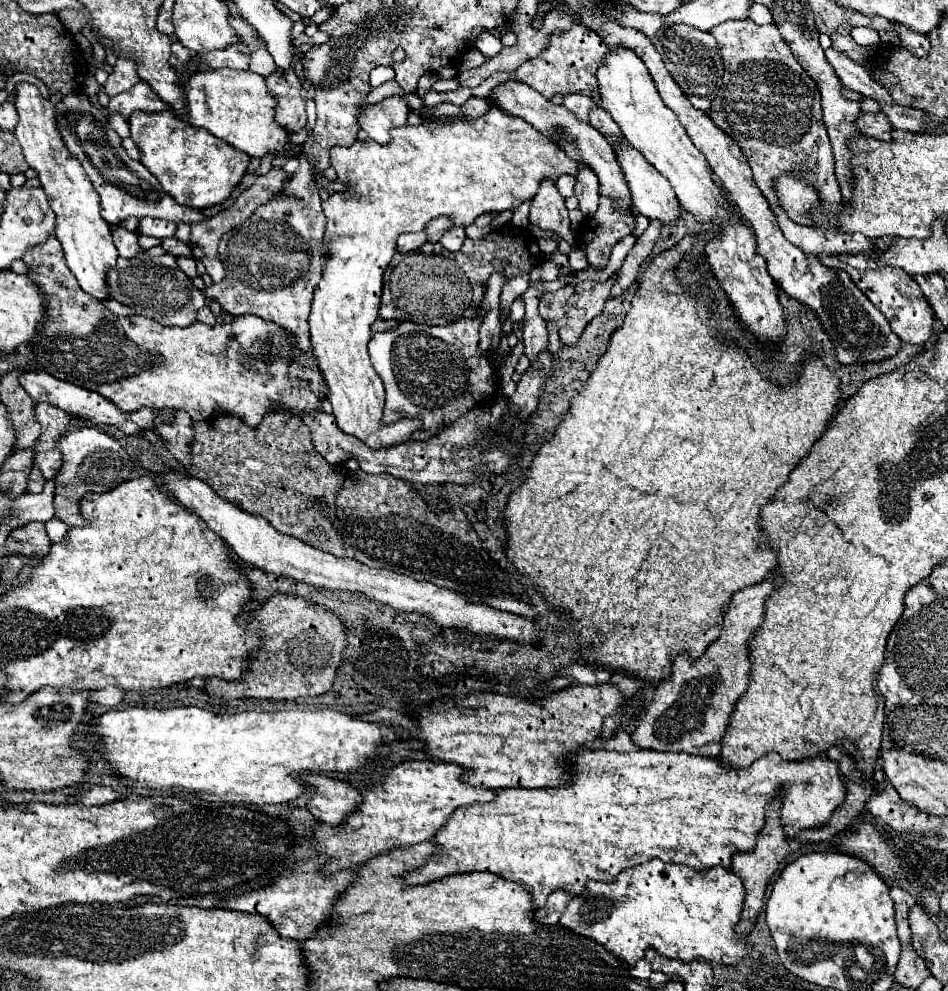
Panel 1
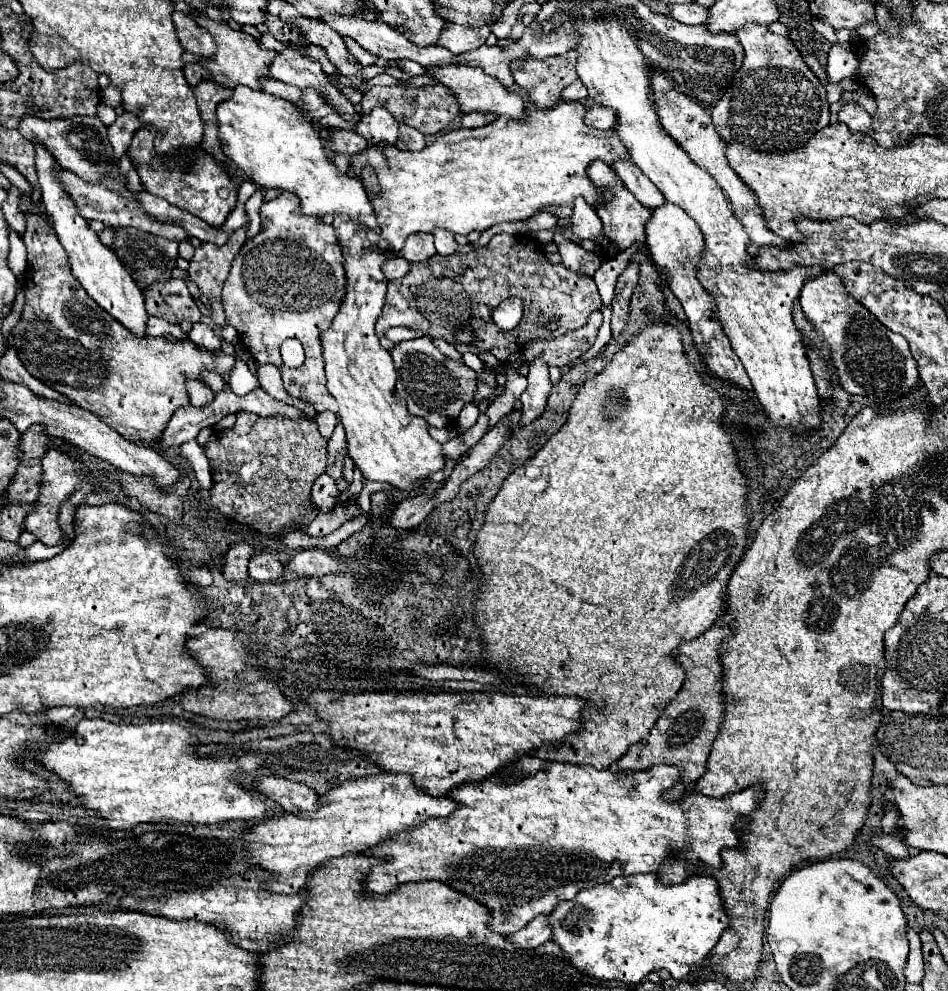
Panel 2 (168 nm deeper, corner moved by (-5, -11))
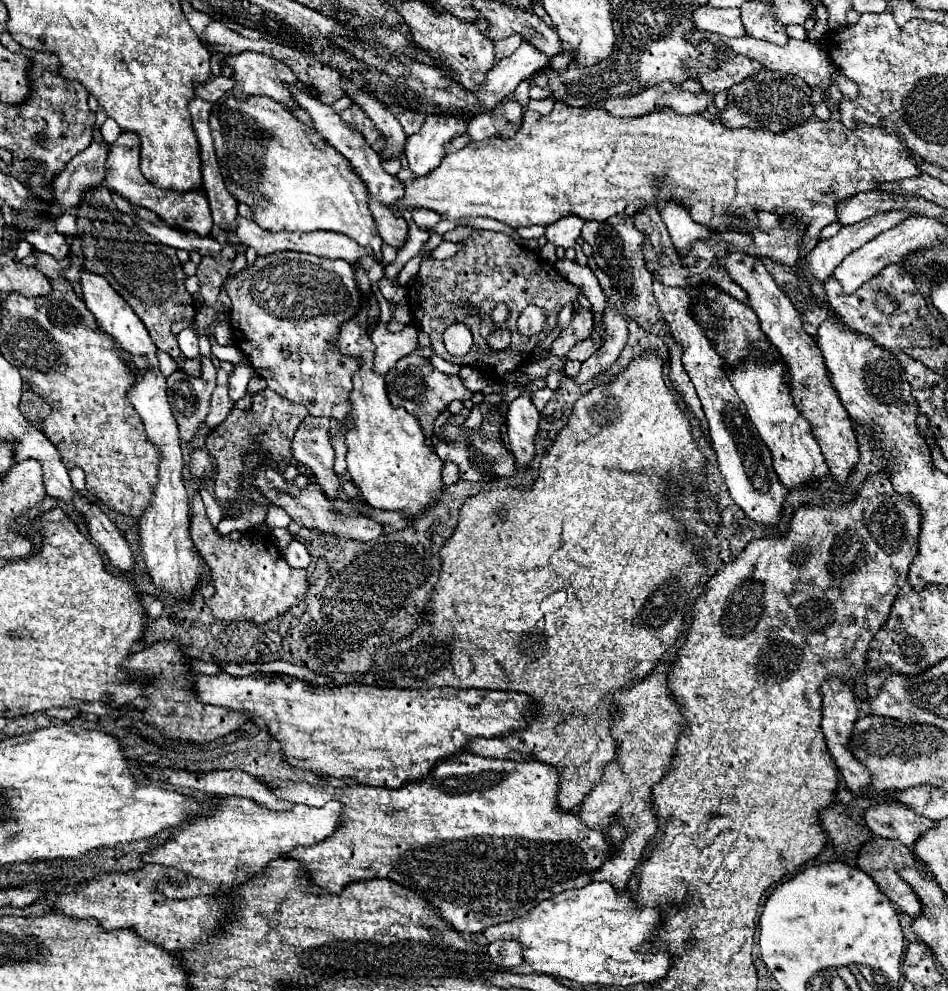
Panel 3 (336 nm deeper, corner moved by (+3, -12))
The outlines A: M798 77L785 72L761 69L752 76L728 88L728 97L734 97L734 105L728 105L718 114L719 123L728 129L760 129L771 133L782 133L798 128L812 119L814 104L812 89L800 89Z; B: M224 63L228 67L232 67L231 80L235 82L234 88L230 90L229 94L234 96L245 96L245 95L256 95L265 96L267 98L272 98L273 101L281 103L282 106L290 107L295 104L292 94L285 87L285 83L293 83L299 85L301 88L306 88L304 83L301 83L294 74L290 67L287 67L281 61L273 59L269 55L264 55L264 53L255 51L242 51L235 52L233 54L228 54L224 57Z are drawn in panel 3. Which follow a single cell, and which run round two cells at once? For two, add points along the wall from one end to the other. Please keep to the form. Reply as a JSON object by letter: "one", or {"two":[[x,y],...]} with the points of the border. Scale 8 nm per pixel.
{"A":"one","B":"one"}

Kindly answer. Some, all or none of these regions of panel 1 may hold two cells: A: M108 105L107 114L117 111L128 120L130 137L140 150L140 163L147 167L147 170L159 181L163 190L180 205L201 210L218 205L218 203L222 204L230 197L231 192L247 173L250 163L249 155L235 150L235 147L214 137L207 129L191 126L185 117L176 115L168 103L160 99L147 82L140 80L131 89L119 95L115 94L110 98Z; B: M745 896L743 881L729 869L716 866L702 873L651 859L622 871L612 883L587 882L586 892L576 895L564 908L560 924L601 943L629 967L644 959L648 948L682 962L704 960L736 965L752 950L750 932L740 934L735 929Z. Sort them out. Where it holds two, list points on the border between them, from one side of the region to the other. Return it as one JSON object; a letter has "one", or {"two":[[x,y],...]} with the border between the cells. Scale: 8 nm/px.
{"A":{"two":[[171,110],[147,112],[137,109],[128,120]]},"B":"one"}

